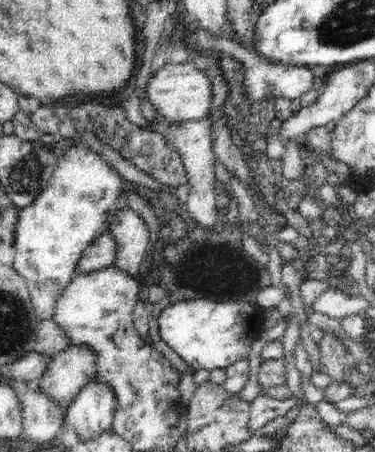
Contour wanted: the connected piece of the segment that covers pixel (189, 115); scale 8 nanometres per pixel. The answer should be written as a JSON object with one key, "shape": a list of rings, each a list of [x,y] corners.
{"shape":[[[191,61],[181,64],[165,64],[150,74],[146,85],[148,101],[154,111],[161,113],[163,122],[169,126],[178,121],[196,121],[209,115],[212,105],[212,85],[205,71],[199,70]]]}

